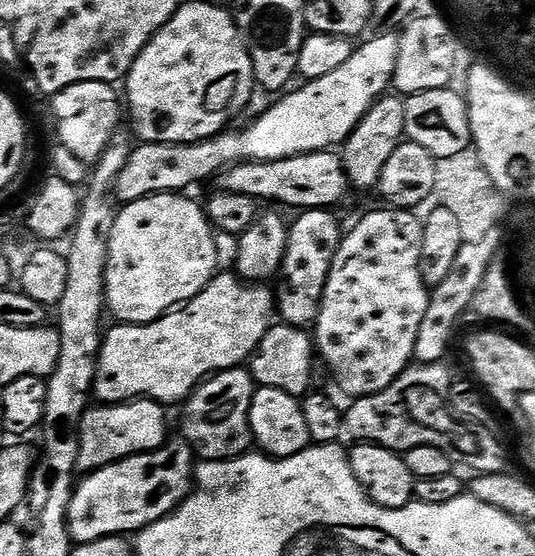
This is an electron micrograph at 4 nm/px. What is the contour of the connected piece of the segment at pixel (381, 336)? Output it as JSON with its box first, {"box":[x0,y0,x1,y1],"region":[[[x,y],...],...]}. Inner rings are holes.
{"box":[313,209,429,400],"region":[[[383,209],[387,211],[371,211],[351,232],[349,230],[342,236],[339,248],[336,250],[335,259],[332,260],[332,267],[329,269],[328,280],[325,281],[324,293],[320,299],[319,315],[313,324],[313,342],[318,354],[327,362],[335,383],[351,395],[352,400],[360,399],[363,395],[372,395],[378,391],[384,391],[402,371],[408,370],[412,362],[415,346],[417,345],[417,329],[421,325],[421,317],[427,308],[429,288],[423,284],[419,262],[421,261],[421,241],[423,240],[423,219],[411,209]]]}

